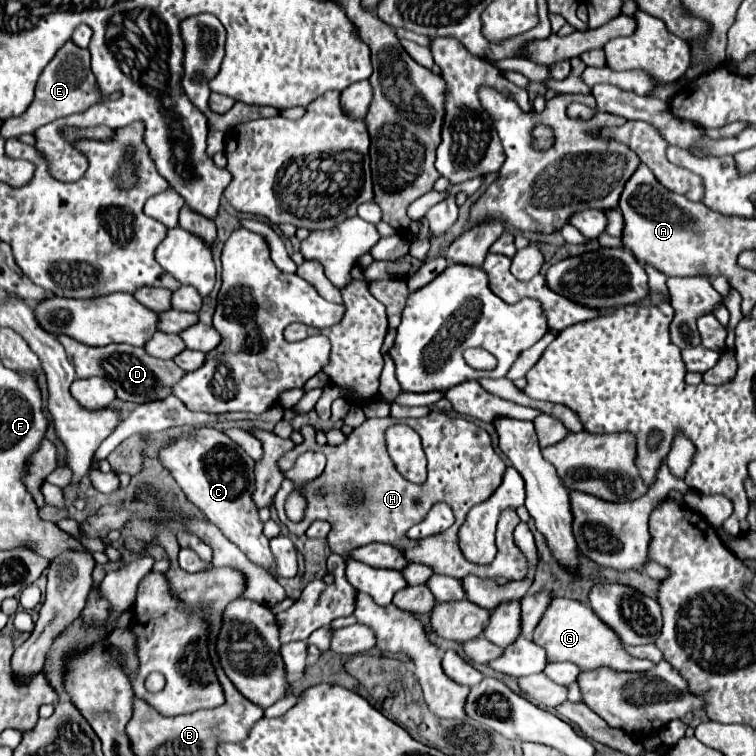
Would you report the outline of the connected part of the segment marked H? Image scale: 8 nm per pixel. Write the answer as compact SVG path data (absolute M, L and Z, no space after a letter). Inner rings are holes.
M430 411L426 417L420 417L420 419L400 419L400 421L392 417L366 419L338 447L318 445L314 441L312 427L302 427L300 433L304 435L304 443L296 445L292 451L288 451L288 455L280 459L280 469L282 471L292 469L298 455L306 451L324 453L326 469L320 477L312 479L310 483L302 487L302 495L306 499L306 511L300 523L290 521L284 513L284 503L288 495L292 493L292 481L288 477L282 481L282 487L276 493L276 509L278 509L280 521L290 529L290 533L304 535L312 521L322 519L322 521L332 523L332 531L328 535L328 545L332 553L338 553L344 559L350 557L352 549L380 541L380 543L392 543L400 547L404 555L408 557L408 561L424 563L432 567L436 573L450 575L454 579L462 579L464 575L478 575L478 577L490 577L490 579L504 577L508 581L514 581L514 579L524 579L528 575L528 559L514 545L514 539L512 539L512 531L518 523L516 509L506 509L498 520L495 533L498 555L490 565L474 565L458 549L456 531L460 529L460 523L466 519L470 507L474 507L476 503L492 495L492 491L502 483L502 477L506 471L504 461L492 447L490 435L478 425L474 425L472 421L466 421L462 417L448 417L446 413L440 413L440 411ZM398 423L412 427L422 439L422 447L428 457L428 479L422 485L406 481L398 473L394 461L390 459L386 451L384 433L388 427L398 425ZM318 487L324 487L326 493L318 495ZM438 501L450 503L456 517L454 525L438 535L432 535L420 541L406 539L406 531L412 525L416 525L422 517L426 517L430 507Z

